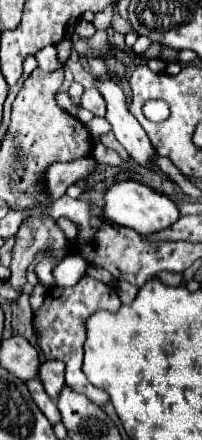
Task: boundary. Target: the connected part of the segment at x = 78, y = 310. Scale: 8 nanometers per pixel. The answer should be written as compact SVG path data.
M84 276L80 278L80 282L72 288L60 288L54 286L50 290L46 290L46 298L44 304L34 312L34 330L36 330L36 344L42 350L46 360L62 360L66 364L66 384L88 396L92 402L96 402L98 406L104 406L108 402L108 394L96 386L92 386L88 382L88 378L82 372L82 344L86 338L86 330L84 330L84 322L88 316L92 316L96 310L112 310L116 312L122 306L118 294L114 288Z

